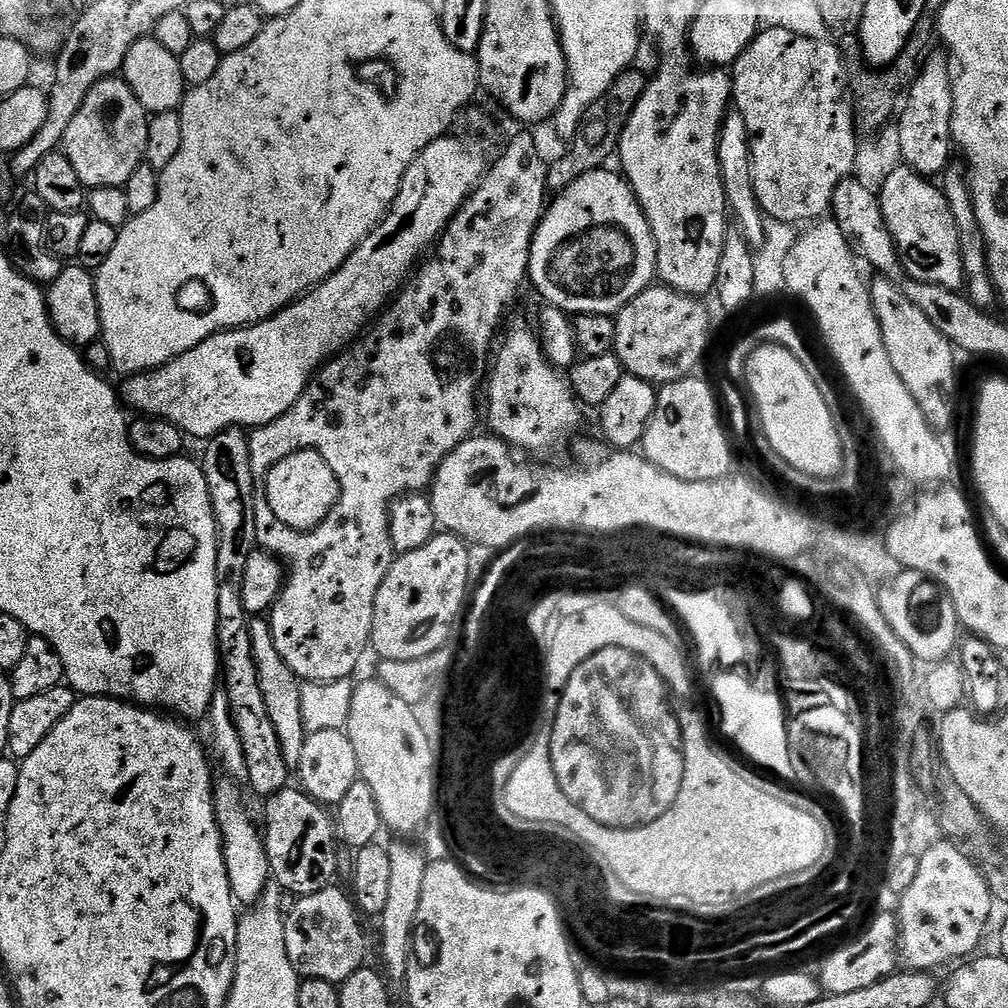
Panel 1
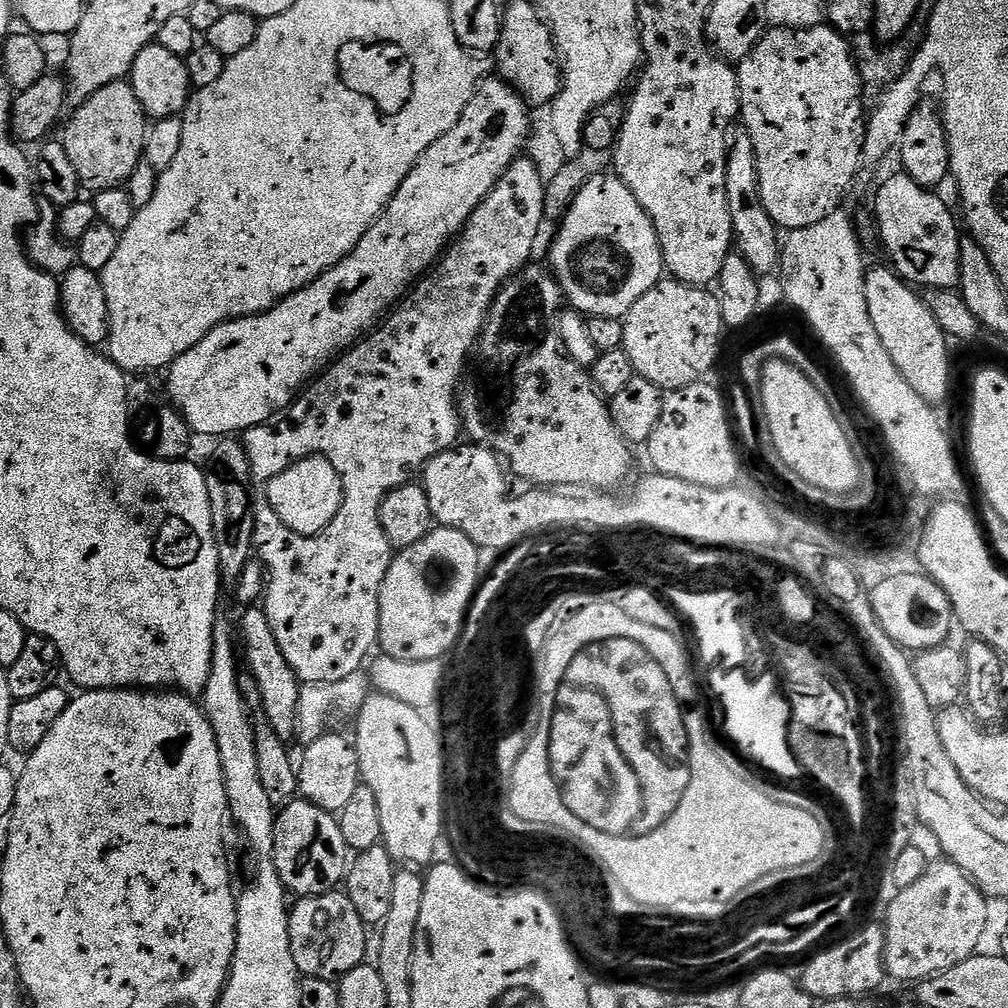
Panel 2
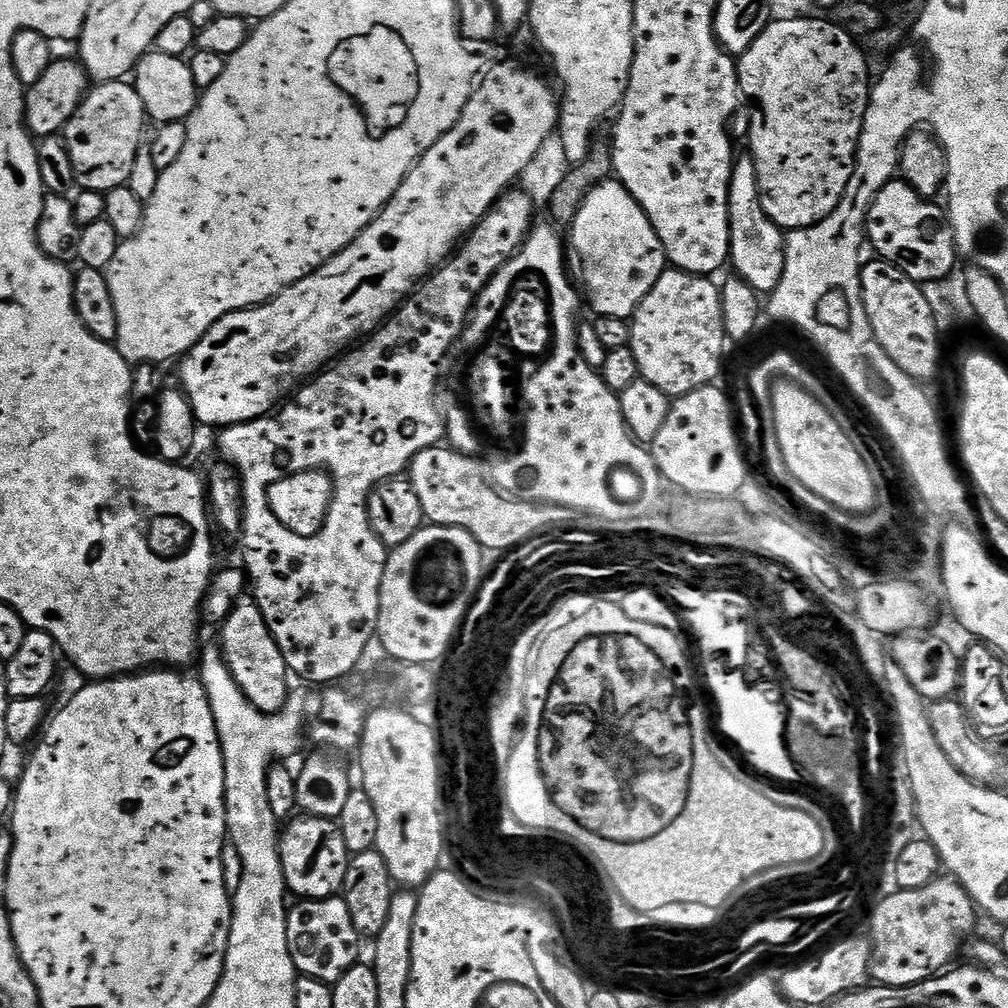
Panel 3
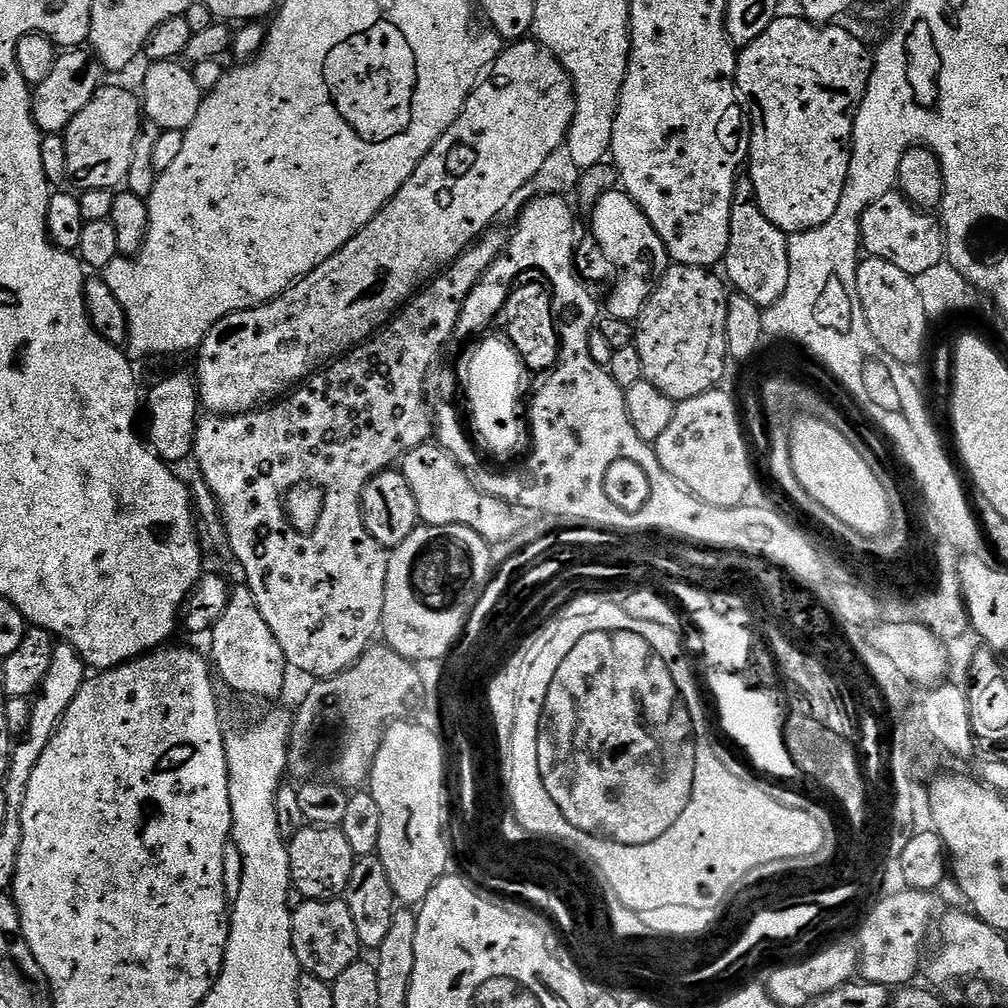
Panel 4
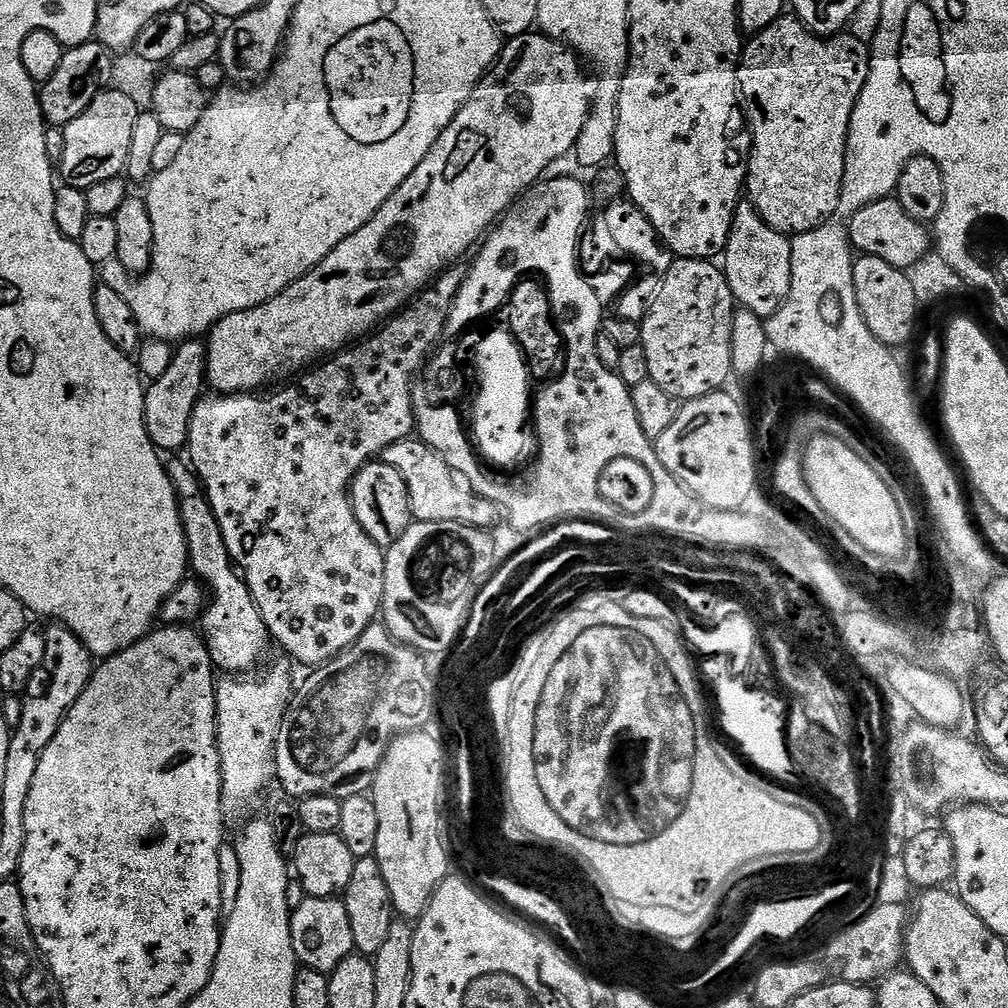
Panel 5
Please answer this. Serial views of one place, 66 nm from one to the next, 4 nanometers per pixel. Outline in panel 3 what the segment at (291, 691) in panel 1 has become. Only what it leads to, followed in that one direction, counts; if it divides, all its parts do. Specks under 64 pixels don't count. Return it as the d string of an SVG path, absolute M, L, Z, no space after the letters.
M238 602L232 607L232 613L219 625L218 639L220 649L224 652L224 661L234 674L234 682L246 694L246 698L254 707L272 716L284 709L284 703L290 695L290 673L286 666L286 658L282 658L282 650L278 650L278 642L274 642L270 626L266 626L266 618L262 610L254 602Z

